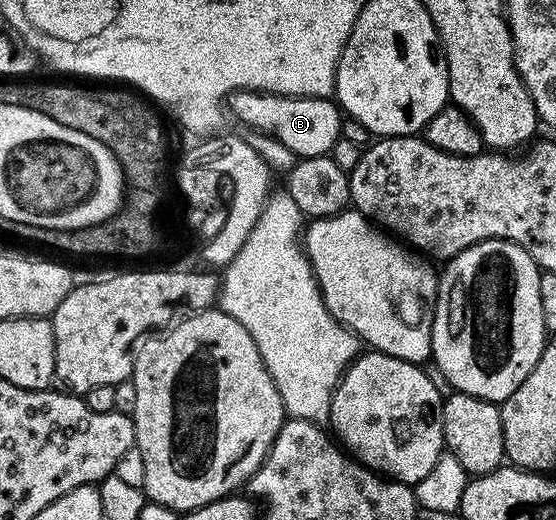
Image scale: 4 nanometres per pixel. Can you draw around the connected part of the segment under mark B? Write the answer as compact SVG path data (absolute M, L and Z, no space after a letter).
M235 91L229 96L227 100L227 106L229 111L242 123L245 127L250 127L251 130L257 131L253 133L260 133L265 137L272 137L277 140L278 143L282 143L294 157L300 157L303 159L310 159L311 157L319 157L320 155L329 155L332 152L335 141L341 138L341 121L343 118L343 112L336 102L332 98L328 99L316 99L315 97L307 97L306 95L270 95L268 91Z

